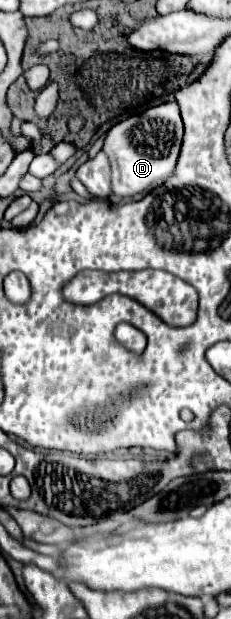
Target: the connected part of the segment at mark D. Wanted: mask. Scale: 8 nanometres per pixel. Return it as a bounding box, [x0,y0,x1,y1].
[102,101,182,197]

